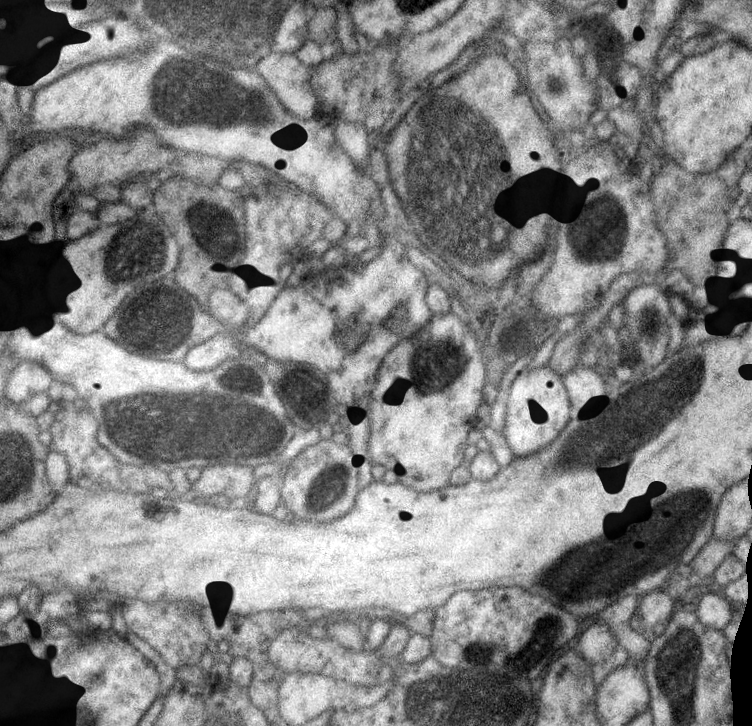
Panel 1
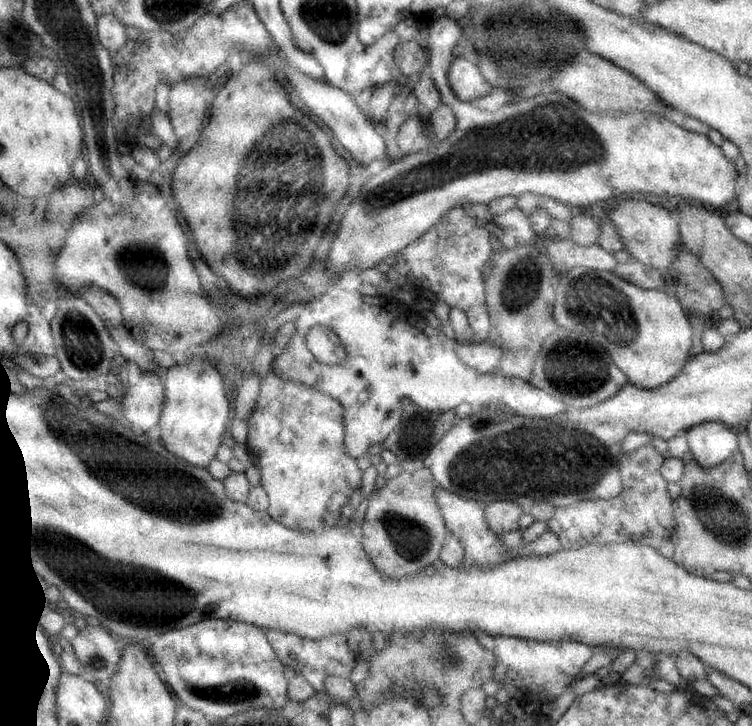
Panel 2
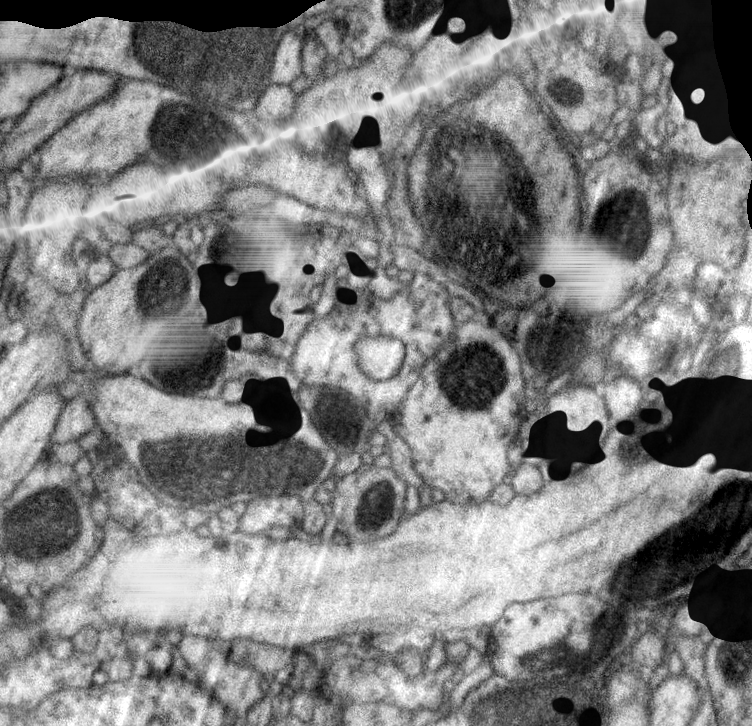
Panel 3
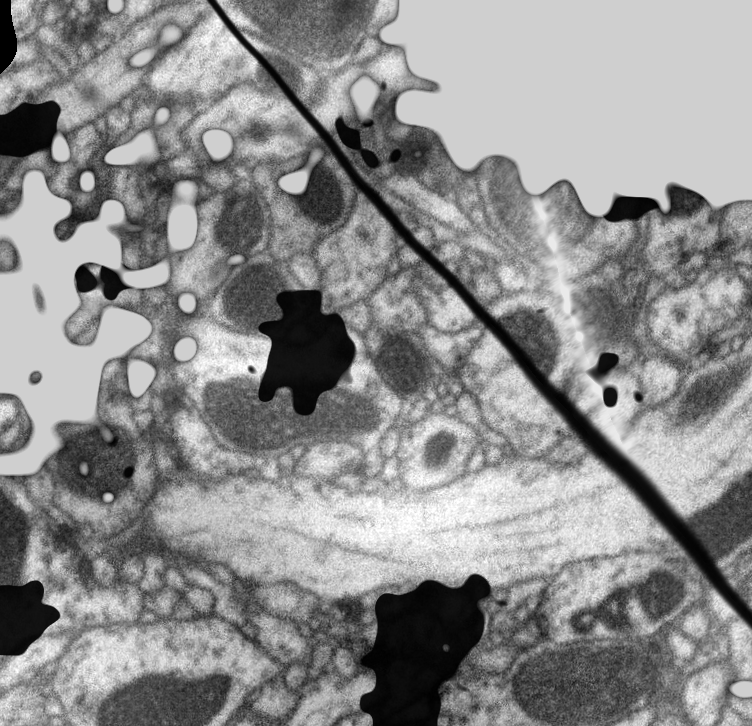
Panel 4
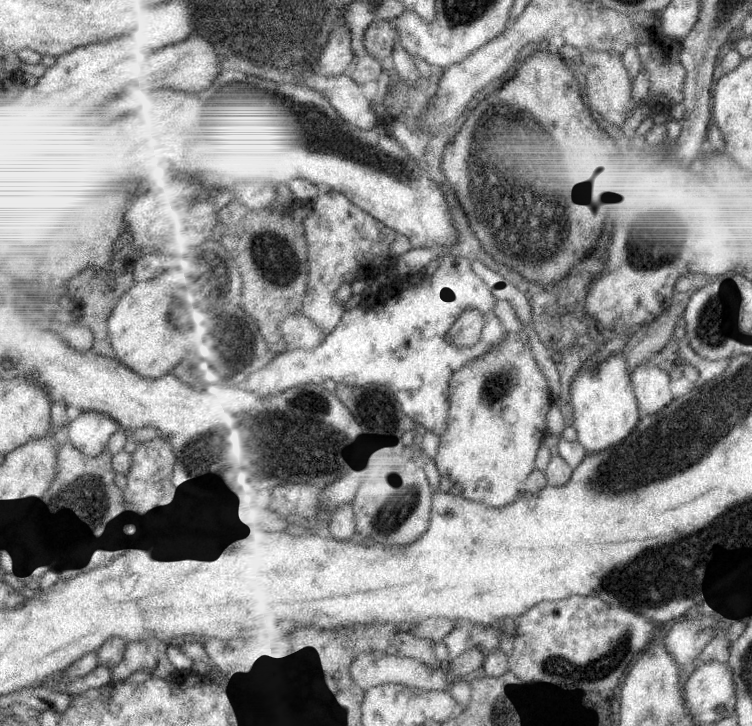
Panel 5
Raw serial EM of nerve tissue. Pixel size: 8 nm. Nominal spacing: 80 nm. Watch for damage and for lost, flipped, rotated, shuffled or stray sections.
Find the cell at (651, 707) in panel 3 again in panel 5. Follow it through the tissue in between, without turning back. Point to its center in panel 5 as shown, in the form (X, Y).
(710, 694)

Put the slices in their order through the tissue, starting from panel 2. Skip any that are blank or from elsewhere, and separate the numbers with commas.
2, 5, 1, 3, 4

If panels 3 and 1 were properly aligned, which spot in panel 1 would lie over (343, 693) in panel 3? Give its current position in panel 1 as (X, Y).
(284, 666)

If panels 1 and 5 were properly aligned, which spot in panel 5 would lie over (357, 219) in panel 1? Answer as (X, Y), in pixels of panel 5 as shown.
(418, 234)

